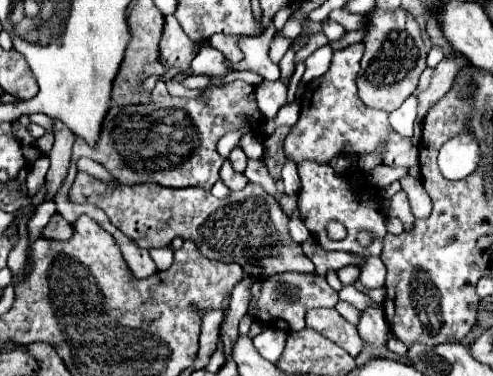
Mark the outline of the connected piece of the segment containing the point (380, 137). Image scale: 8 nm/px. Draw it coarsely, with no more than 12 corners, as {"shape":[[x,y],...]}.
{"shape":[[364,45],[310,81],[286,157],[328,163],[386,141],[384,165],[418,151],[356,89]]}

